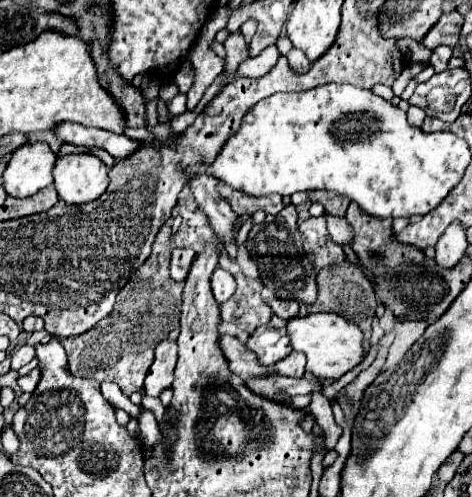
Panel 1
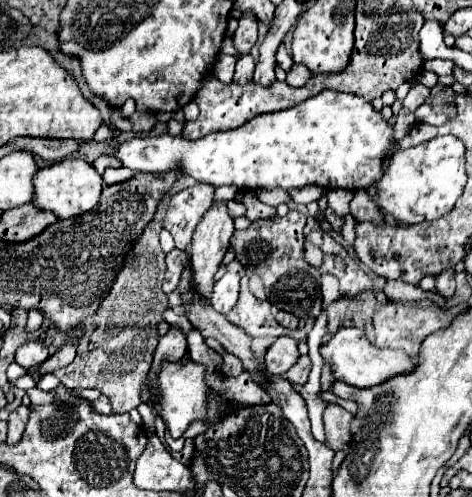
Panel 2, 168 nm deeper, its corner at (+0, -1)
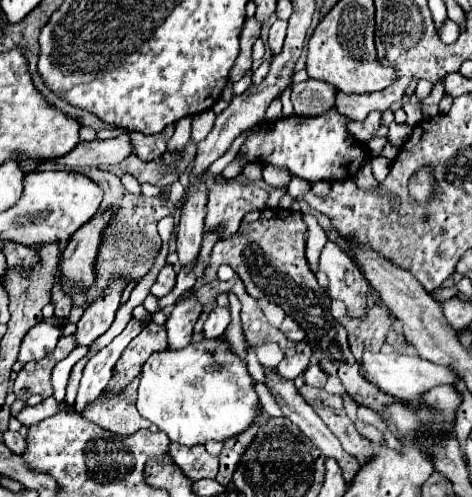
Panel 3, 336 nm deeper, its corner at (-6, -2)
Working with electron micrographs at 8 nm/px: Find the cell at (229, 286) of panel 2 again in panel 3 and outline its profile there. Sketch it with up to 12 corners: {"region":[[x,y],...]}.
{"region":[[213,309],[203,325],[205,339],[221,337],[229,309]]}

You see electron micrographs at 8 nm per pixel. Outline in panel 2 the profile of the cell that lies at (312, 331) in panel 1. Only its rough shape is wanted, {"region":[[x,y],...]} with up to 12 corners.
{"region":[[355,326],[319,348],[333,376],[369,388],[413,368]]}

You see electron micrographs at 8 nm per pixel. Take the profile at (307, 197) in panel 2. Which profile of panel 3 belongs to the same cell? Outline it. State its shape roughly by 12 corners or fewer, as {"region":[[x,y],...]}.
{"region":[[263,165],[263,181],[285,185],[291,181],[287,169]]}

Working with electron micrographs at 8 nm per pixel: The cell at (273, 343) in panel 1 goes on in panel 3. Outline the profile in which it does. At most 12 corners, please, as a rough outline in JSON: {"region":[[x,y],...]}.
{"region":[[303,353],[287,355],[279,363],[283,379],[295,379],[309,367]]}

